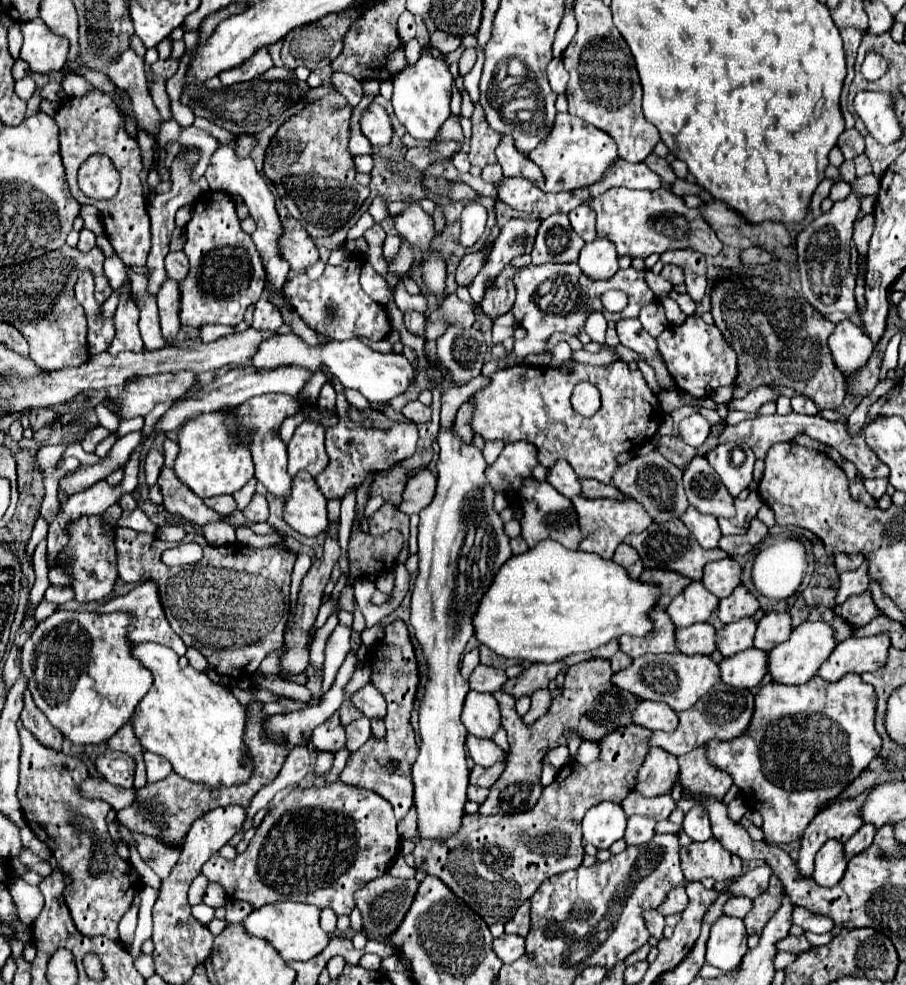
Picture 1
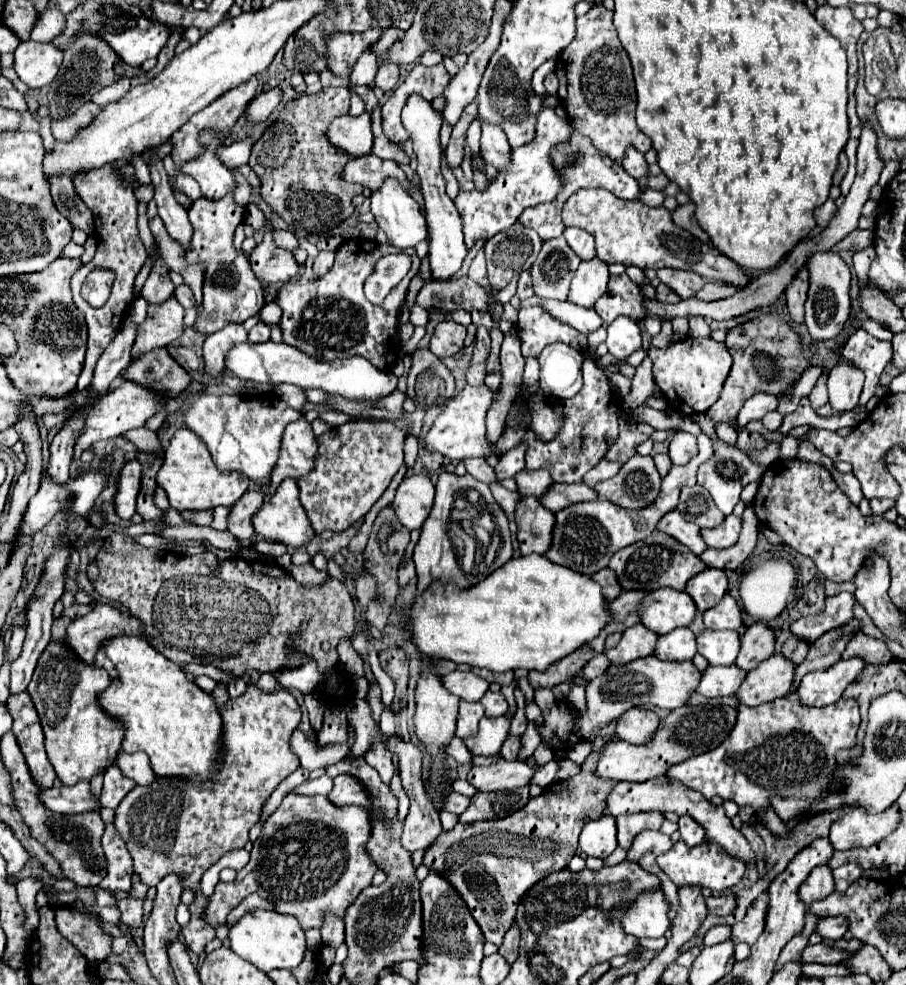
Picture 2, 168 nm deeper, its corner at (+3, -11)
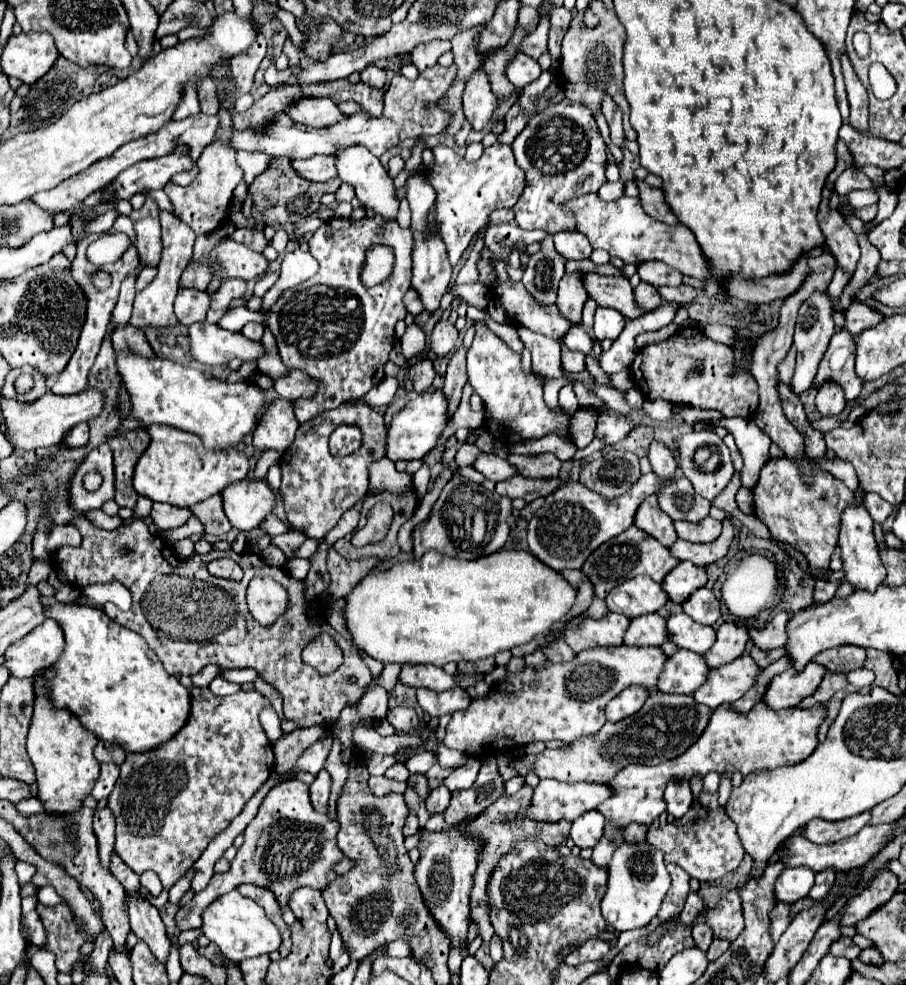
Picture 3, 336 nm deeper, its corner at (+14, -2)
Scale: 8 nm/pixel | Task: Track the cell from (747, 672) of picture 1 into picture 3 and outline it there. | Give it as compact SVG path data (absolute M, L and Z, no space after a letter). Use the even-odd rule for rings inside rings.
M678 649L666 657L666 665L658 677L656 689L662 693L684 693L692 695L700 683L708 677L708 667L698 653Z

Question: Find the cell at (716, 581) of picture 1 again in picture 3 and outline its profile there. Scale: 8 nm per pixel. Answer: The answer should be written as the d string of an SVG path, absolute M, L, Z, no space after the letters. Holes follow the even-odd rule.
M680 561L660 583L664 593L674 603L684 603L688 595L706 585L706 571L702 567L692 565L690 561Z

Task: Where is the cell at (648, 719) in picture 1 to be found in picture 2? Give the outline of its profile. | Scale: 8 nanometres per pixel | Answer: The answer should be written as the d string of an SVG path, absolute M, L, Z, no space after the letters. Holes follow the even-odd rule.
M631 708L619 718L615 734L625 742L645 744L653 740L657 726L659 726L659 716L653 710Z

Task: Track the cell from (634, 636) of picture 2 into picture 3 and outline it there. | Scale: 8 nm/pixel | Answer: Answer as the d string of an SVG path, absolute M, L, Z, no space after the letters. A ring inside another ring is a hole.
M606 613L602 619L584 617L576 629L564 629L562 637L570 645L574 653L580 649L594 649L594 647L616 647L622 643L622 633L628 627L628 621L620 613Z

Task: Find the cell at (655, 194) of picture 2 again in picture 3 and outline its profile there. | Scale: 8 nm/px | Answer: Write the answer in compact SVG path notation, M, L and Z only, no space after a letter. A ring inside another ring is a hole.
M604 183L600 189L598 189L598 195L604 199L604 201L612 201L612 199L618 199L624 195L624 183Z

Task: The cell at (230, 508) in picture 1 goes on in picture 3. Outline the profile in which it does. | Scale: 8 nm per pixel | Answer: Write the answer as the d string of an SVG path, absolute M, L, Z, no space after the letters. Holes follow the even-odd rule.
M154 503L152 511L150 511L150 517L152 521L160 527L160 529L174 529L174 527L180 527L188 521L192 513L188 513L188 509L172 509L172 505L160 505L160 503Z

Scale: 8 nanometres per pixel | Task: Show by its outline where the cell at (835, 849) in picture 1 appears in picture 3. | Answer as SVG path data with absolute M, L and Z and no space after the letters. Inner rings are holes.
M804 867L796 869L784 869L774 885L774 897L776 901L784 903L796 903L798 899L804 899L808 891L814 885L814 873Z

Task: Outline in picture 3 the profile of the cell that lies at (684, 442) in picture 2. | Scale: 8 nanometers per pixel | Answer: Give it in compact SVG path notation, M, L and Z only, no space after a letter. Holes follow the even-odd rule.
M652 441L650 445L650 451L648 451L648 459L650 459L650 465L652 465L652 471L660 477L660 479L668 479L674 475L676 471L676 461L672 457L672 451L658 443L658 441Z

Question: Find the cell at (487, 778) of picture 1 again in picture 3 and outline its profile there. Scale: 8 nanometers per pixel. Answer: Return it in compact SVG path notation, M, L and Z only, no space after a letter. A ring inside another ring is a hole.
M652 693L648 697L648 701L644 703L644 707L634 713L632 717L626 717L618 723L606 723L600 731L596 731L594 735L584 735L578 737L574 743L554 749L554 751L544 751L540 755L526 755L524 759L520 759L518 763L514 763L516 769L526 769L524 773L528 773L528 769L534 769L538 777L552 777L552 779L560 779L566 783L608 783L622 767L630 765L630 763L640 763L640 765L658 765L662 761L674 759L678 755L682 755L692 743L698 741L698 737L702 735L702 731L706 729L710 719L710 709L706 705L700 705L696 701L692 701L692 695L668 695L668 693Z

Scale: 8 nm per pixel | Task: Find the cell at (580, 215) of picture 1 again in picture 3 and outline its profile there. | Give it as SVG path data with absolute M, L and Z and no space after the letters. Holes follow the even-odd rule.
M564 231L554 235L556 251L566 259L588 259L592 247L588 239L580 231Z

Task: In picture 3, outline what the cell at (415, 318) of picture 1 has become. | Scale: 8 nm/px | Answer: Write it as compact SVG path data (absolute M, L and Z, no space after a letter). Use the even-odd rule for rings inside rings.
M424 359L424 361L416 363L414 367L408 367L408 375L410 375L412 383L414 383L414 391L416 391L416 393L428 391L428 389L432 387L434 377L436 377L430 359Z

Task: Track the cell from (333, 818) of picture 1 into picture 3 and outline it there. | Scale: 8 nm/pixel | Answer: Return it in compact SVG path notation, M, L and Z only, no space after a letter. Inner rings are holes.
M290 779L276 785L262 801L258 815L244 829L246 841L238 849L238 855L232 861L230 871L214 875L204 891L196 893L190 903L178 909L174 917L176 929L178 931L198 929L204 905L210 905L220 893L228 893L242 883L272 889L282 907L288 905L292 891L296 891L298 887L306 885L314 889L324 889L324 885L336 877L332 873L332 865L342 859L342 853L336 845L336 827L338 827L336 819L332 821L328 819L326 813L316 813L312 809L306 783Z

